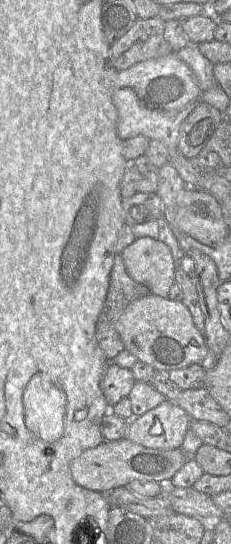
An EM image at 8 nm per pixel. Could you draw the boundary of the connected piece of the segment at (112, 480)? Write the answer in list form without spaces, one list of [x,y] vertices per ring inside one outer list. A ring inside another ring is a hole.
[[[129,439],[103,441],[94,448],[83,451],[70,462],[70,472],[74,482],[92,491],[108,493],[114,488],[127,486],[132,480],[156,481],[168,484],[175,473],[189,458],[179,448],[147,448]]]

